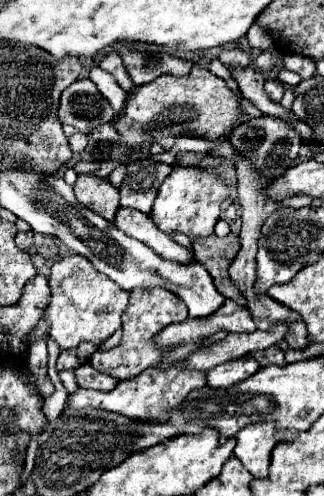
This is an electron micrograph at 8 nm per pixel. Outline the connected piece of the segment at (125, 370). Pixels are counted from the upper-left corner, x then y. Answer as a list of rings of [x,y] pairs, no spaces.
[[[134,288],[130,294],[128,310],[124,312],[124,334],[120,344],[106,352],[94,352],[90,356],[90,364],[120,380],[134,378],[164,358],[164,350],[154,342],[156,334],[174,322],[184,322],[186,318],[188,308],[184,308],[184,302],[174,292],[168,292],[164,288]]]

